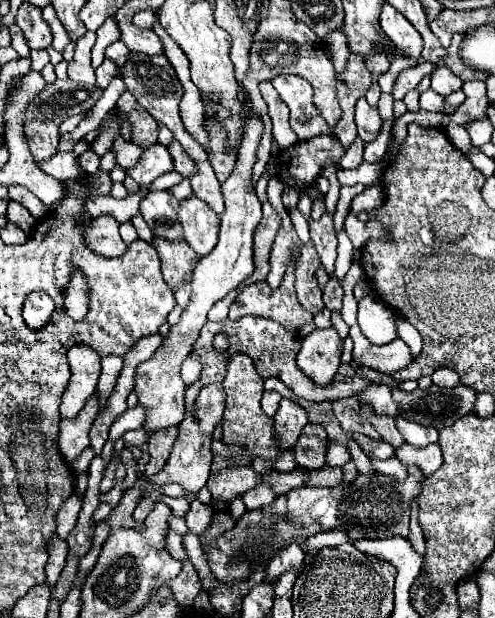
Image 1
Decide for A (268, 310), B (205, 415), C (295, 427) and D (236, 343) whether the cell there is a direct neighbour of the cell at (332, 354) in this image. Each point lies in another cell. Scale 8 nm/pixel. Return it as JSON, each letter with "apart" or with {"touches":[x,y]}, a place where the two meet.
{"A":{"touches":[309,333]},"B":"apart","C":"apart","D":{"touches":[306,374]}}

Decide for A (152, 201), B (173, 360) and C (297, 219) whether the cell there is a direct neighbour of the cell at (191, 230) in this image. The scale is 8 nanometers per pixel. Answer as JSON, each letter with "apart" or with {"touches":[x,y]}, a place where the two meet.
{"A":{"touches":[179,221]},"B":{"touches":[217,238]},"C":"apart"}

